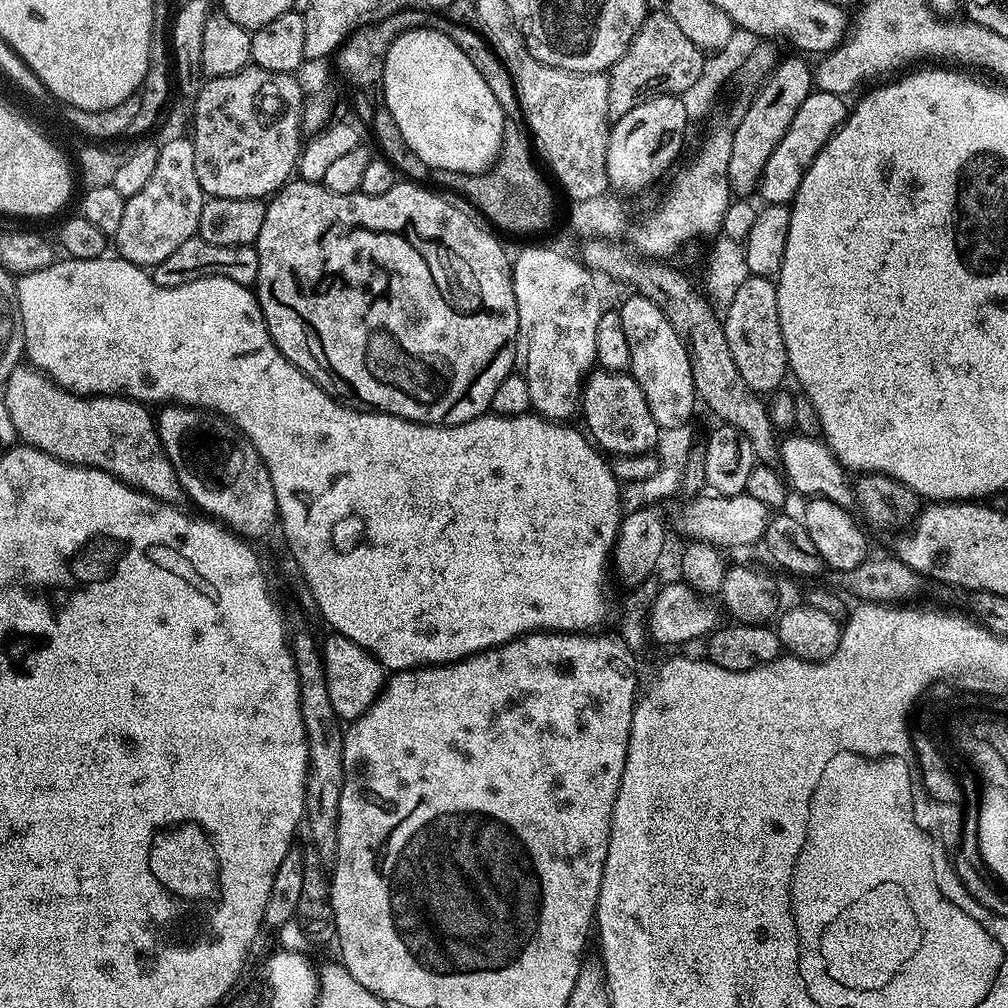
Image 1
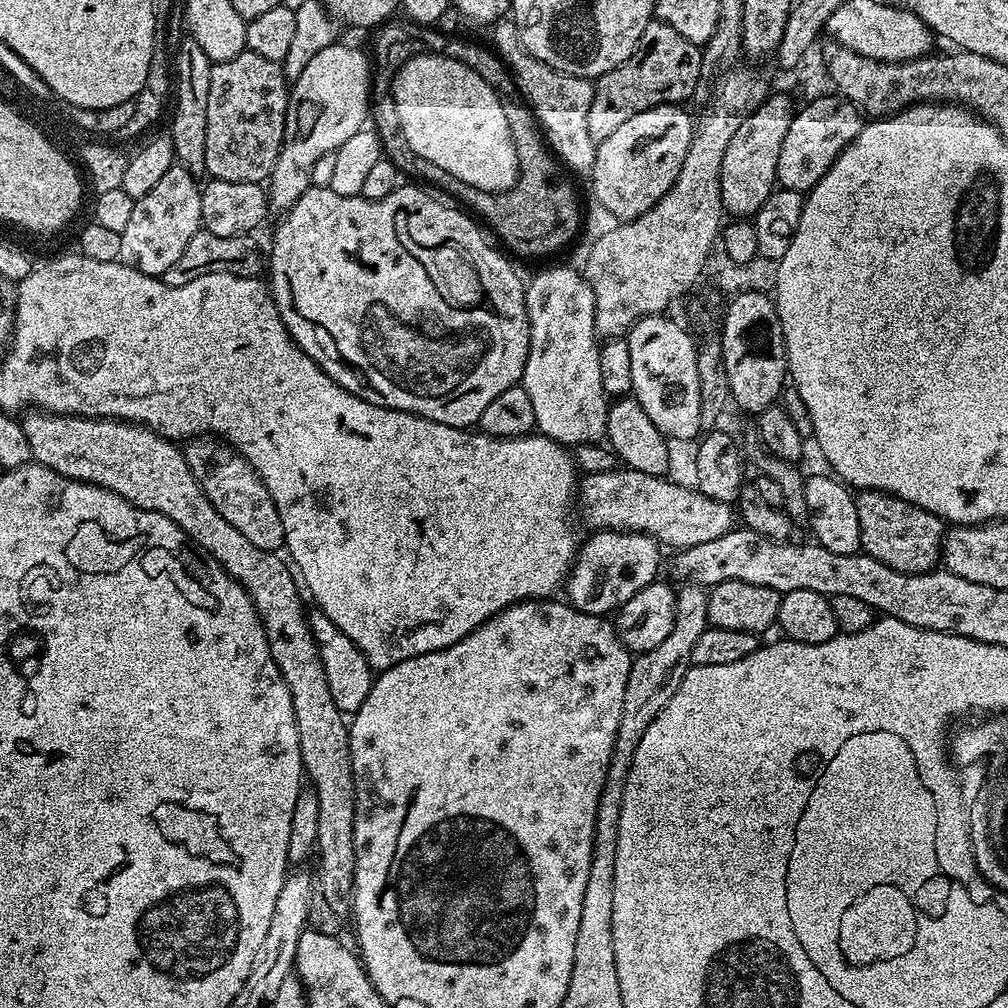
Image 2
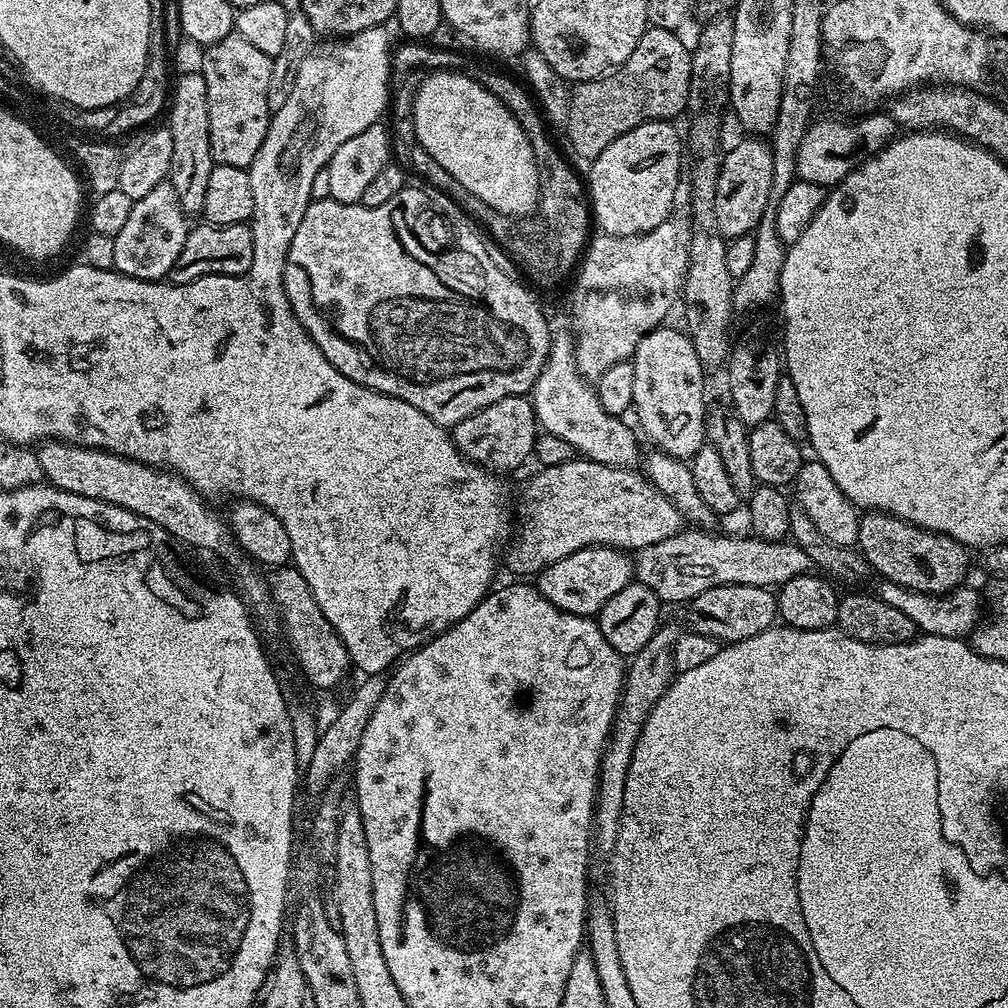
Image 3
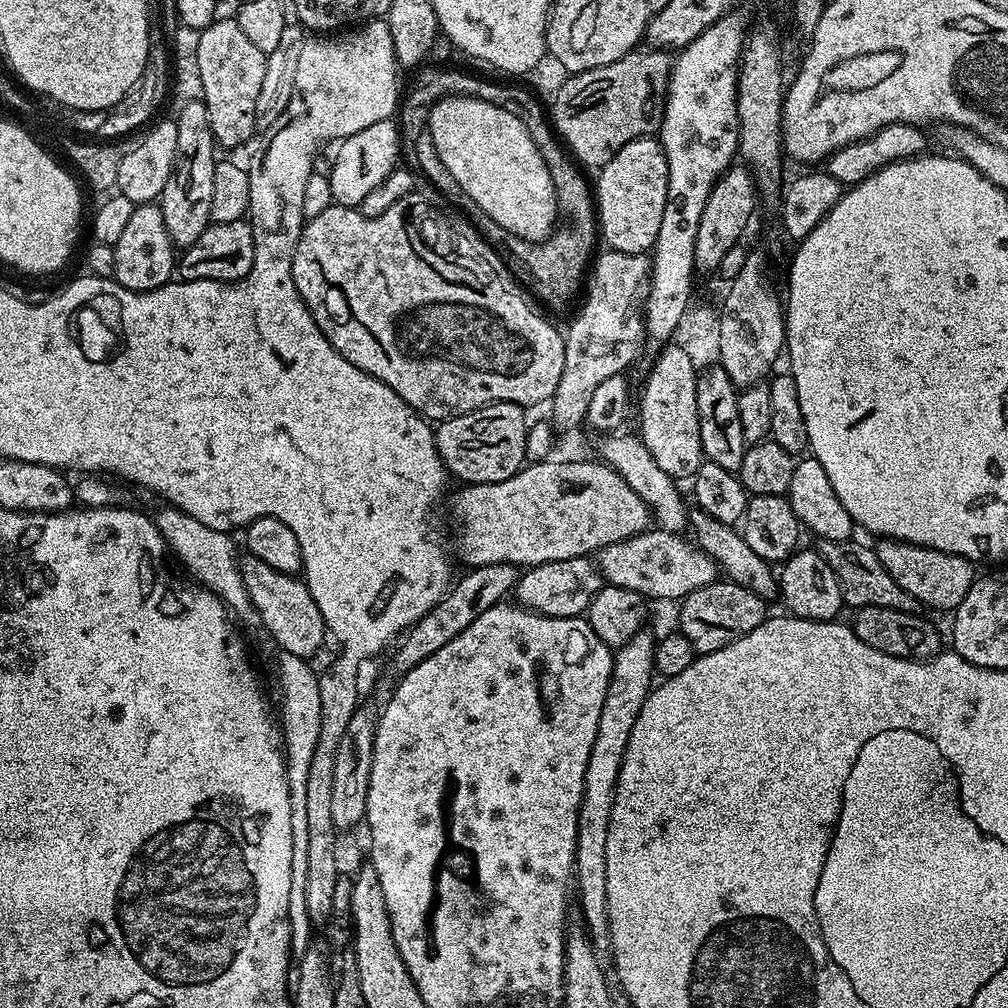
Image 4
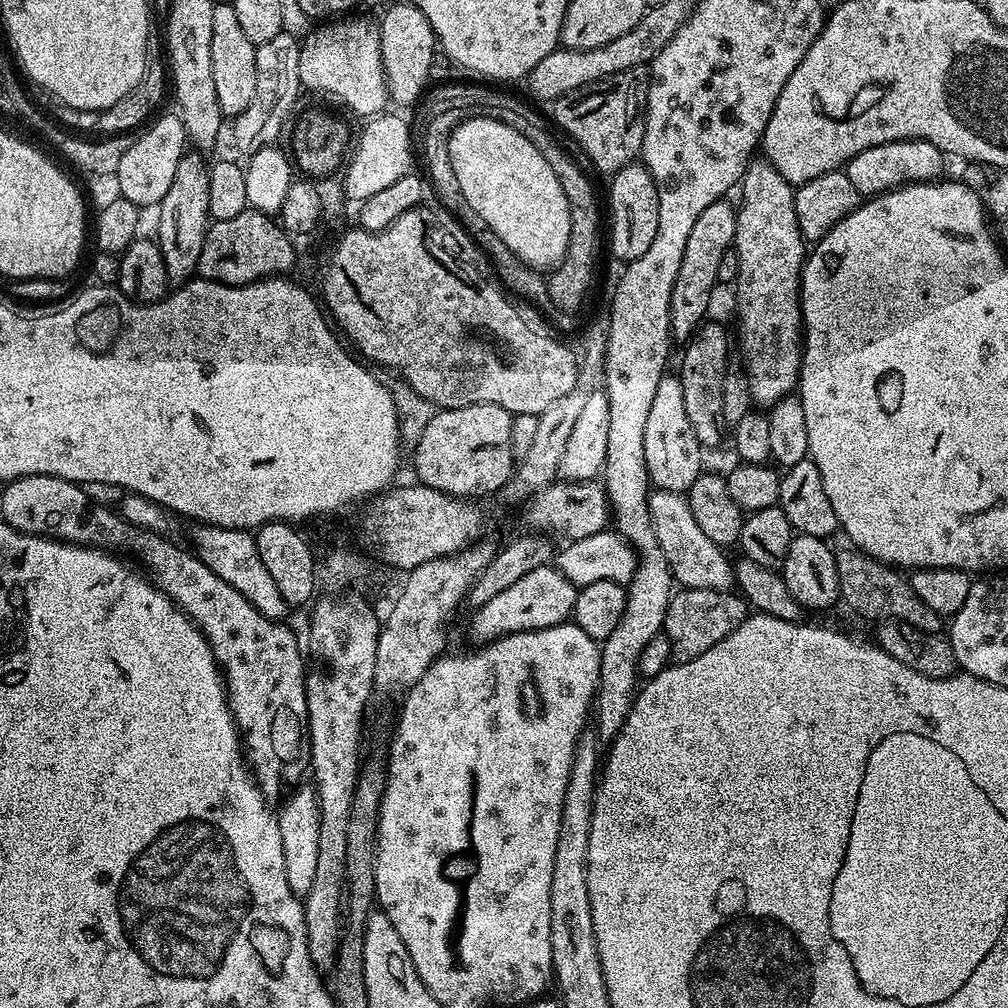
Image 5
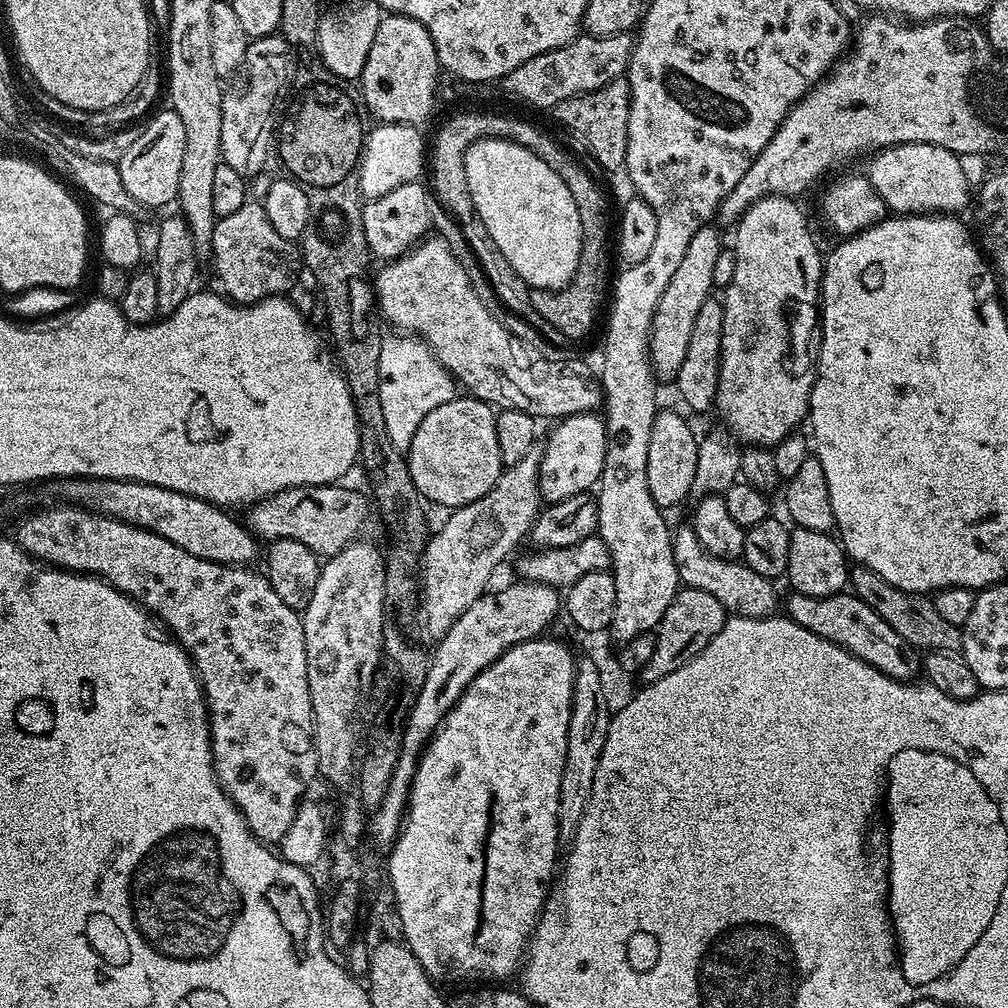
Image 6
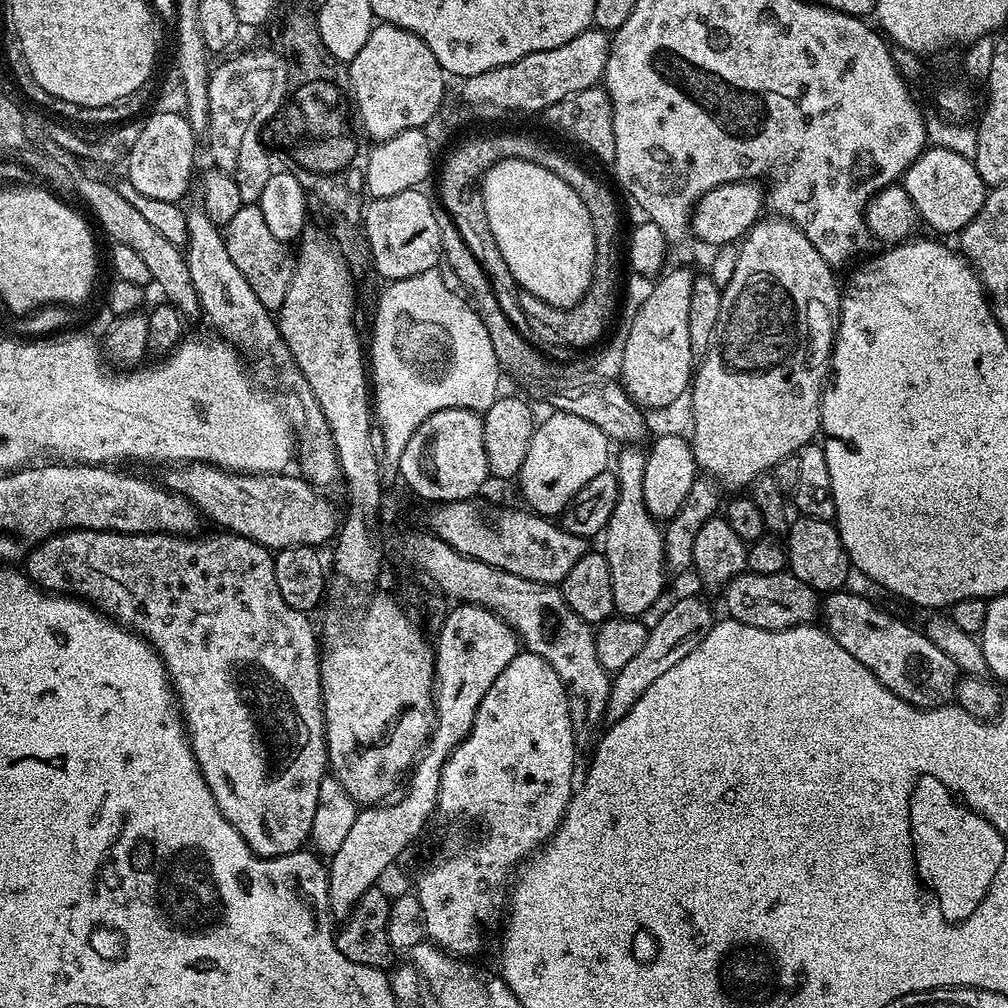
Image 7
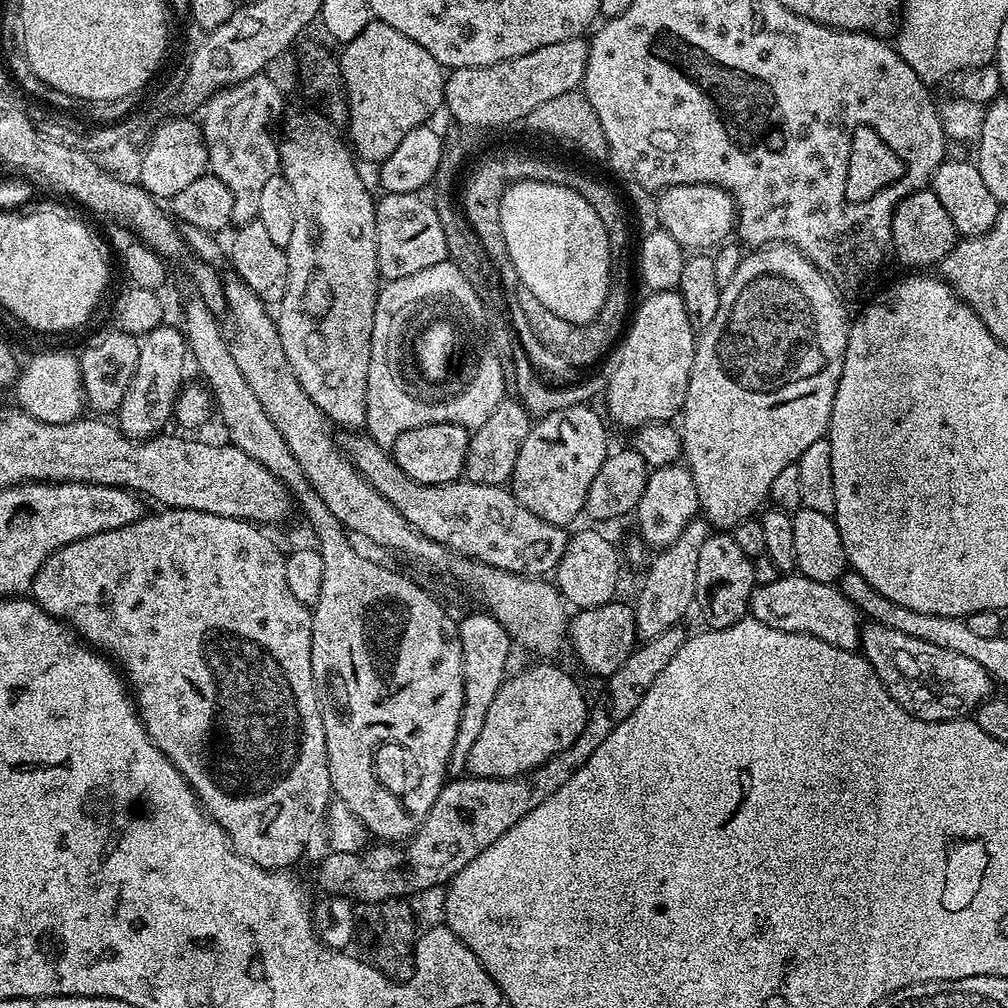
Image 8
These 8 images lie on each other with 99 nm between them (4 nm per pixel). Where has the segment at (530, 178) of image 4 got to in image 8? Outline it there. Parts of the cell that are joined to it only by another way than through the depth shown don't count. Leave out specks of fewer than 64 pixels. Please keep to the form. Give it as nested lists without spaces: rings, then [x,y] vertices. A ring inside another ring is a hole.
[[[519,180],[505,190],[500,200],[500,217],[508,257],[530,294],[534,294],[550,314],[558,314],[558,318],[566,318],[566,322],[589,324],[602,310],[608,297],[608,286],[612,283],[610,242],[602,218],[594,214],[594,206],[572,188],[545,180]]]

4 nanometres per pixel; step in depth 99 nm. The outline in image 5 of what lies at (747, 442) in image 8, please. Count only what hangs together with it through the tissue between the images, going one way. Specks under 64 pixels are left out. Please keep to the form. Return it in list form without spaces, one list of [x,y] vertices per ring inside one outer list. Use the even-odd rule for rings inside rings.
[[[756,158],[749,163],[747,170],[744,172],[743,181],[739,185],[739,192],[740,204],[738,203],[738,211],[736,213],[736,242],[734,245],[734,251],[738,254],[738,278],[734,285],[734,291],[736,291],[736,312],[740,315],[740,356],[744,359],[742,371],[748,378],[748,389],[750,390],[753,401],[757,405],[765,404],[765,406],[771,406],[777,404],[783,396],[793,395],[794,389],[800,382],[800,357],[802,355],[800,275],[804,269],[806,259],[806,241],[798,230],[798,218],[794,214],[794,198],[796,197],[796,193],[793,185],[789,184],[786,178],[782,178],[782,174],[778,174],[778,170],[774,170],[774,166],[768,163],[767,159]]]

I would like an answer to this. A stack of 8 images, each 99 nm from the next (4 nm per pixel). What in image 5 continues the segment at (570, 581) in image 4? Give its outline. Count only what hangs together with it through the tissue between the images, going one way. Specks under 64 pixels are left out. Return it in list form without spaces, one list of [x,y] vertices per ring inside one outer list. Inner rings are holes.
[[[551,563],[543,564],[534,570],[530,570],[530,574],[525,574],[523,578],[518,578],[518,582],[506,586],[506,590],[494,594],[494,598],[490,598],[490,602],[486,602],[481,608],[475,609],[471,613],[472,632],[480,639],[477,641],[491,642],[500,636],[509,636],[515,632],[542,630],[555,624],[565,623],[571,617],[574,610],[577,591],[576,585],[570,582],[570,578],[566,578],[566,574],[562,574]]]

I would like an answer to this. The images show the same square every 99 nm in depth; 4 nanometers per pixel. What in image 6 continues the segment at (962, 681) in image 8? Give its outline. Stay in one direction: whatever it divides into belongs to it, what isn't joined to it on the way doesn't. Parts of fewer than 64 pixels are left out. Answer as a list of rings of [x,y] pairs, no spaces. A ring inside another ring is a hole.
[[[848,590],[839,592],[837,596],[810,596],[794,591],[789,591],[787,595],[784,598],[785,613],[795,624],[810,630],[810,634],[818,634],[818,638],[839,644],[841,648],[845,648],[862,662],[874,666],[874,670],[882,670],[882,674],[890,678],[908,682],[915,677],[912,675],[916,668],[918,672],[917,653],[905,647],[898,630],[893,630],[886,622],[882,622],[882,618],[878,618],[878,614],[874,614],[874,610],[870,610],[870,606],[862,602],[862,598]]]

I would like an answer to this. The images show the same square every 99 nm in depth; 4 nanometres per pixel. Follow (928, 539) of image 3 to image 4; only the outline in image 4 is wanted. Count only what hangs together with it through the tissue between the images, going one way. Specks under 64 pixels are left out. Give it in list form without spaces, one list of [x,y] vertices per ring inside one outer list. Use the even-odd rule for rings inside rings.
[[[883,538],[877,539],[874,547],[878,562],[886,566],[886,574],[890,574],[890,578],[894,578],[894,582],[898,582],[898,586],[902,586],[902,590],[906,590],[906,594],[910,594],[925,609],[937,608],[940,612],[948,612],[947,614],[955,613],[956,608],[962,606],[962,598],[970,594],[970,586],[976,581],[978,575],[977,565],[958,554],[946,554],[942,550],[923,548],[917,544],[901,544],[899,540]]]

